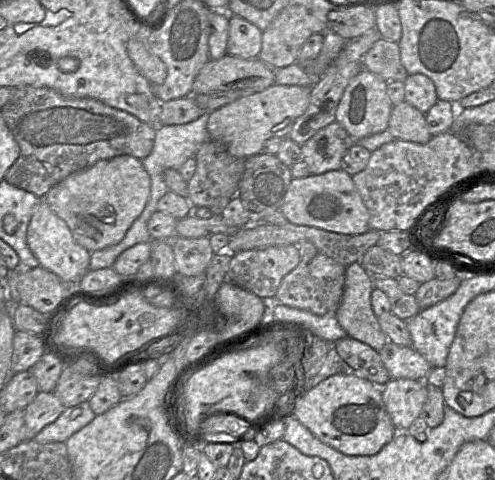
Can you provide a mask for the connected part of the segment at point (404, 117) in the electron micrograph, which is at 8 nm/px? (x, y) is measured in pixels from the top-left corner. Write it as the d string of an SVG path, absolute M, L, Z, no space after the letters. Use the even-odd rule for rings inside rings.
M406 101L393 106L387 131L395 139L419 144L427 143L433 136L428 129L425 114Z

